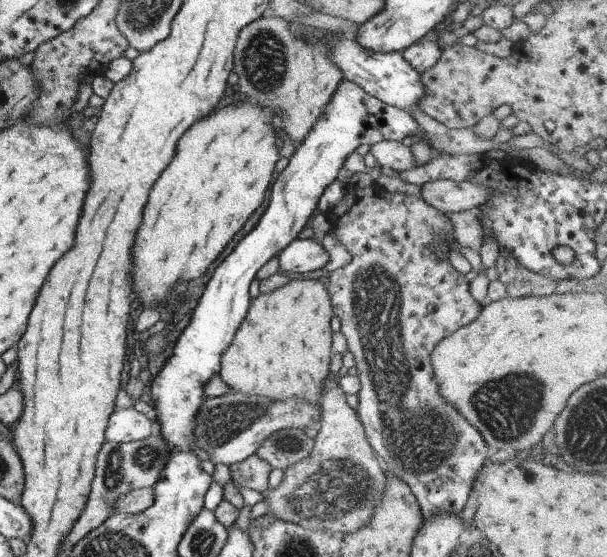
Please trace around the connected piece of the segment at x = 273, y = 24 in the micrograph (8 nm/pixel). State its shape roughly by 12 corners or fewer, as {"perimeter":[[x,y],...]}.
{"perimeter":[[289,20],[241,28],[237,93],[297,147],[343,76]]}

